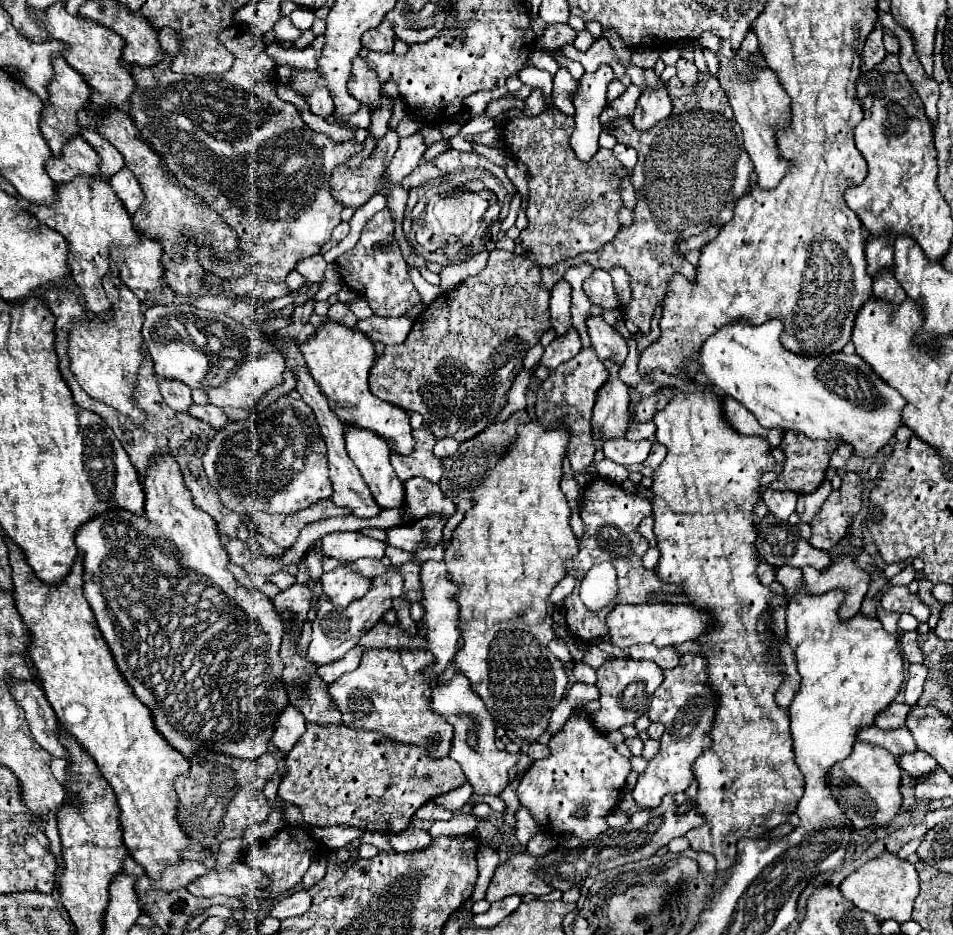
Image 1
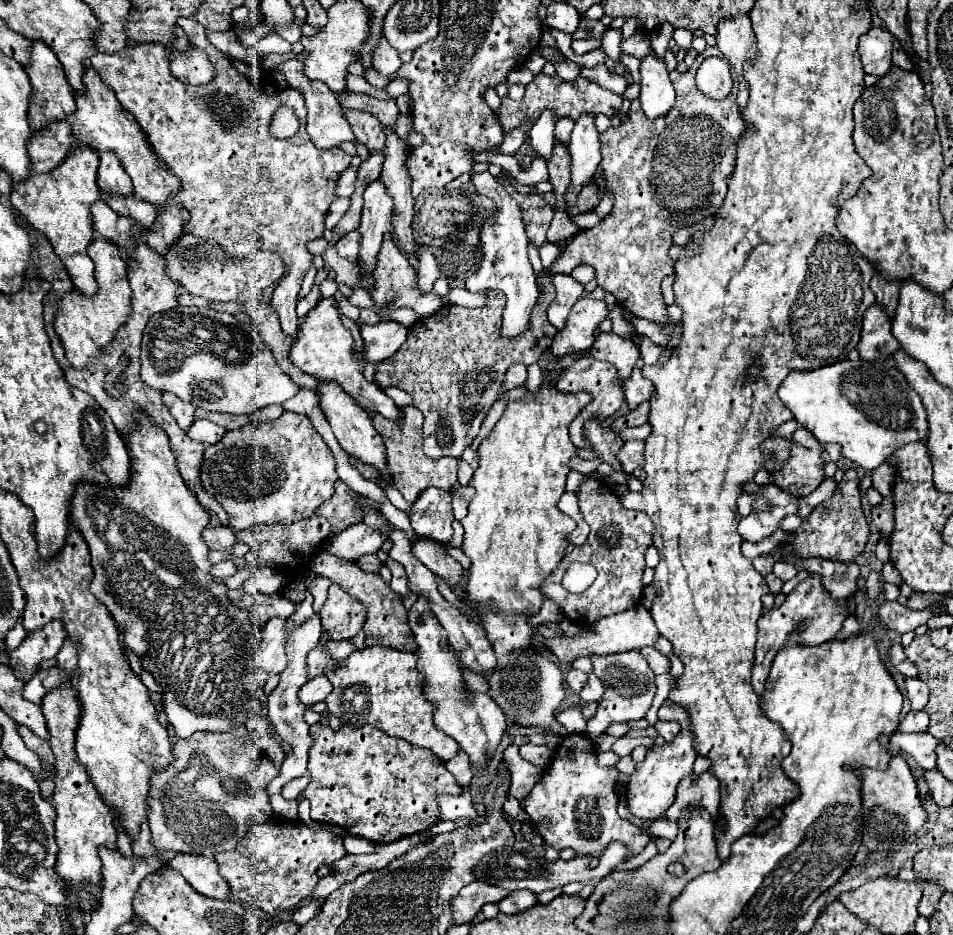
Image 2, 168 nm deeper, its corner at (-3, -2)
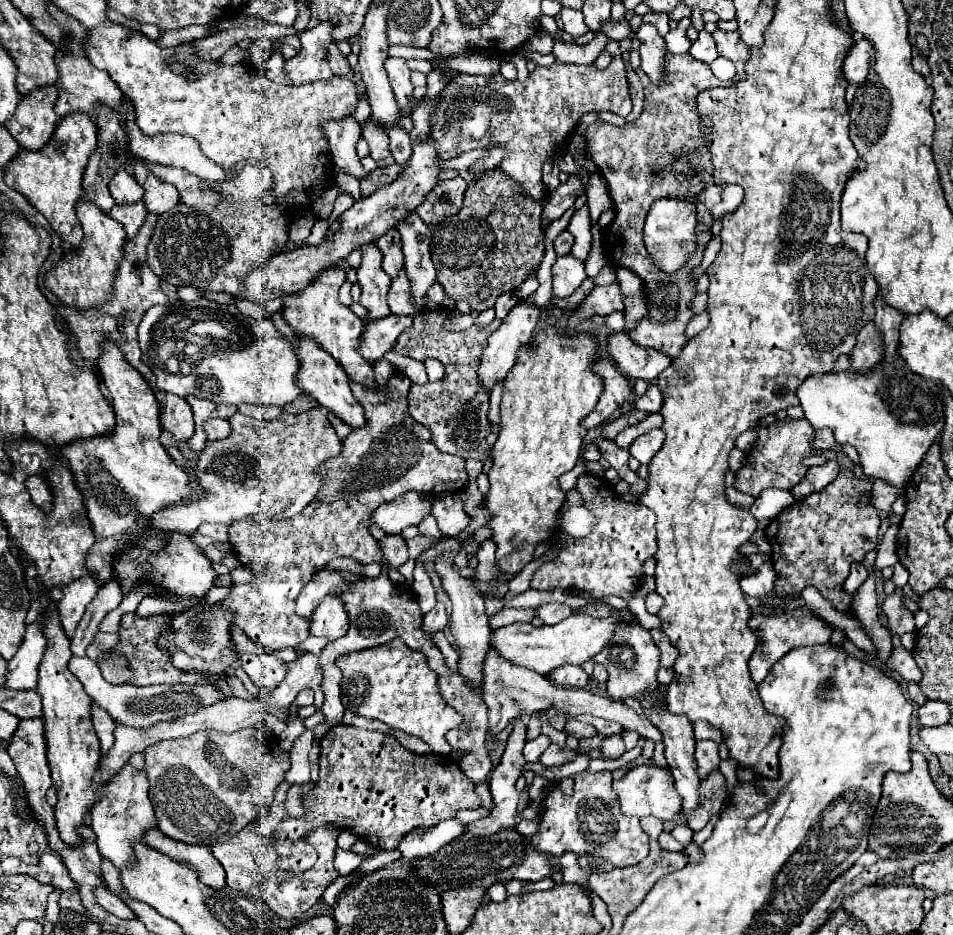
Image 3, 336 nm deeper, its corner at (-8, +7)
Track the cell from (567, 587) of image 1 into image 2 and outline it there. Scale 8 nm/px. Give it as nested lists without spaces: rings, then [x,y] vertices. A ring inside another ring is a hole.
[[[545,599],[545,605],[541,605],[539,613],[529,617],[529,623],[543,625],[543,623],[551,623],[551,621],[559,621],[559,609],[557,609],[557,605],[553,605],[553,601]]]

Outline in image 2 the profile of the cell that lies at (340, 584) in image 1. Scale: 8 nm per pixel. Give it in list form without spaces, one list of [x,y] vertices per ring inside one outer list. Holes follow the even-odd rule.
[[[335,583],[329,587],[327,601],[323,603],[319,615],[325,635],[333,641],[353,639],[365,623],[365,609],[361,601],[349,597]]]

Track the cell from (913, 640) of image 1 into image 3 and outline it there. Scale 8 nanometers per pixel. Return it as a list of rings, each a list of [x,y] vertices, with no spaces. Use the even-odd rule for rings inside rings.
[[[898,646],[892,650],[886,666],[896,670],[906,682],[920,682],[920,678],[922,678],[922,672],[920,672],[918,664],[914,662],[912,652],[906,650],[904,646]]]

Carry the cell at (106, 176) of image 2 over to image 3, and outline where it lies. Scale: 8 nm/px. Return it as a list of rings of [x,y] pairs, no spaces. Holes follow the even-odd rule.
[[[120,168],[112,176],[108,188],[110,188],[110,194],[114,196],[116,204],[132,204],[132,202],[142,200],[142,186],[124,168]]]

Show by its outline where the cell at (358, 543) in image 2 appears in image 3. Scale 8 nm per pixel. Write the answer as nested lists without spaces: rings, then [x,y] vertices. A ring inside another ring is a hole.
[[[408,492],[406,496],[398,496],[398,500],[378,506],[370,516],[370,524],[386,534],[400,534],[406,526],[416,526],[426,514],[430,514],[430,500],[432,496]]]

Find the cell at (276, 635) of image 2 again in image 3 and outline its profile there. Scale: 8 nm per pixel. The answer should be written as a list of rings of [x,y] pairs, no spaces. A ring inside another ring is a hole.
[[[258,652],[258,654],[240,654],[242,668],[250,676],[250,680],[266,690],[274,690],[284,678],[288,664],[280,660],[272,652]]]

